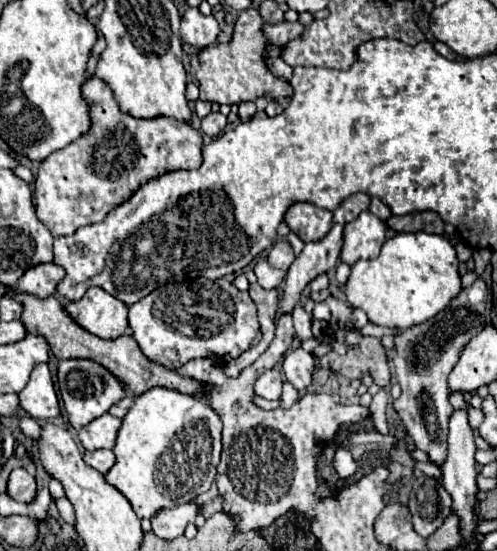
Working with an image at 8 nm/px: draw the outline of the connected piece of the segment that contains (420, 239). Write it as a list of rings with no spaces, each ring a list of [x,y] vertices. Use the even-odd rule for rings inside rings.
[[[398,233],[390,237],[376,259],[352,265],[344,293],[348,303],[362,309],[370,323],[408,329],[428,321],[462,291],[456,251],[446,237],[430,233]]]

